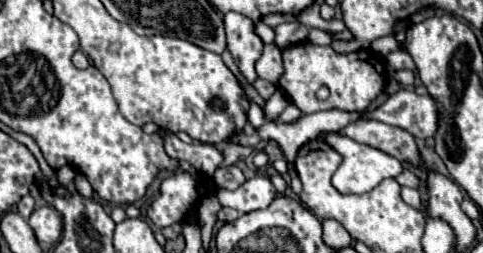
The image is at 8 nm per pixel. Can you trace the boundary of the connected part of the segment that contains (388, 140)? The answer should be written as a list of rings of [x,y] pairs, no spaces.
[[[361,119],[361,121],[349,123],[339,133],[347,135],[359,143],[381,149],[383,153],[399,159],[401,163],[409,163],[415,167],[421,167],[421,163],[423,163],[415,137],[401,127],[393,127],[393,125],[375,121],[375,119],[367,119],[367,121]]]

